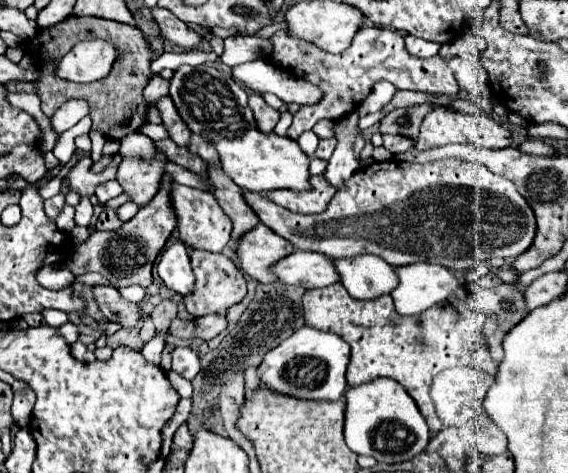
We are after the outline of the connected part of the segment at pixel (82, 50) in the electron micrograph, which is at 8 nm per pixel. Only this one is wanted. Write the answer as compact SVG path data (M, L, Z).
M105 40L79 42L57 62L55 74L71 82L97 82L111 72L117 58L117 48Z

